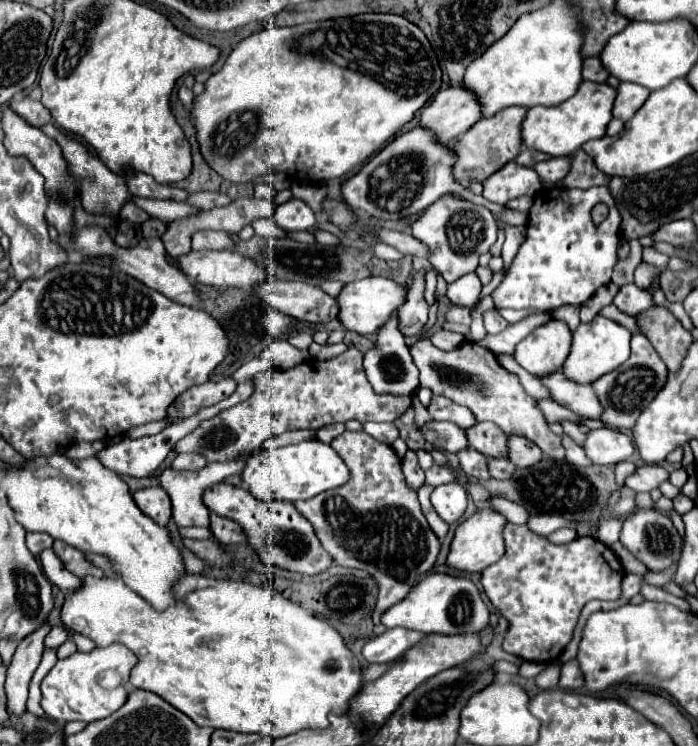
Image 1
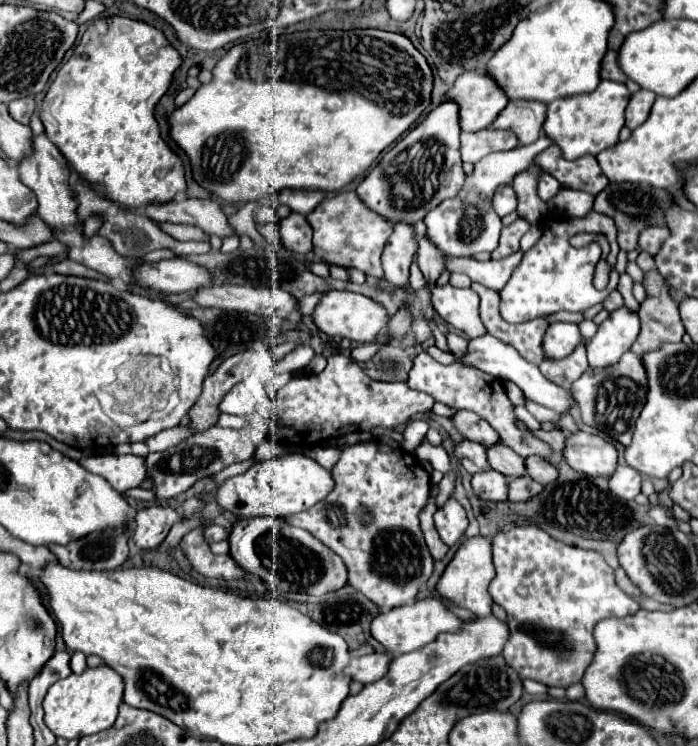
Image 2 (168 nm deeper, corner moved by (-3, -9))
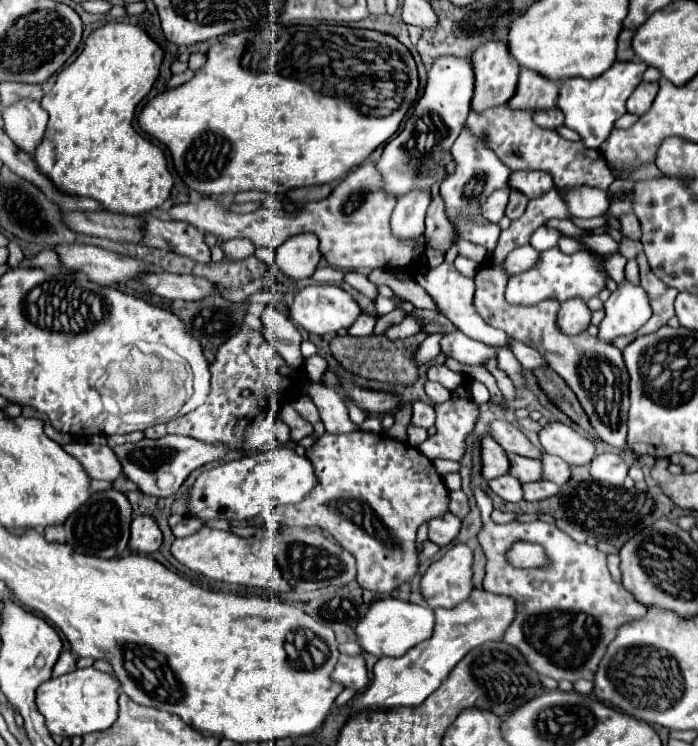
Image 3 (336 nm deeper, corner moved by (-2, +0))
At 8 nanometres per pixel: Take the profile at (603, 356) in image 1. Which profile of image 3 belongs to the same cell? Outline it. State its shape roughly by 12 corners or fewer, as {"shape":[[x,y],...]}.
{"shape":[[623,280],[605,302],[599,338],[637,332],[651,318],[649,296]]}

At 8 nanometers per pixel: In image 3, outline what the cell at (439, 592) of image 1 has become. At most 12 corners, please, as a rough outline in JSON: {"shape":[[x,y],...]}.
{"shape":[[377,600],[357,624],[375,658],[399,658],[427,640],[431,608]]}

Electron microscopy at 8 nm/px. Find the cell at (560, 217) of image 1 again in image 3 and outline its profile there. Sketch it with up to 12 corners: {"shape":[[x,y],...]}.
{"shape":[[541,252],[511,276],[511,304],[589,300],[605,288],[603,256]]}

